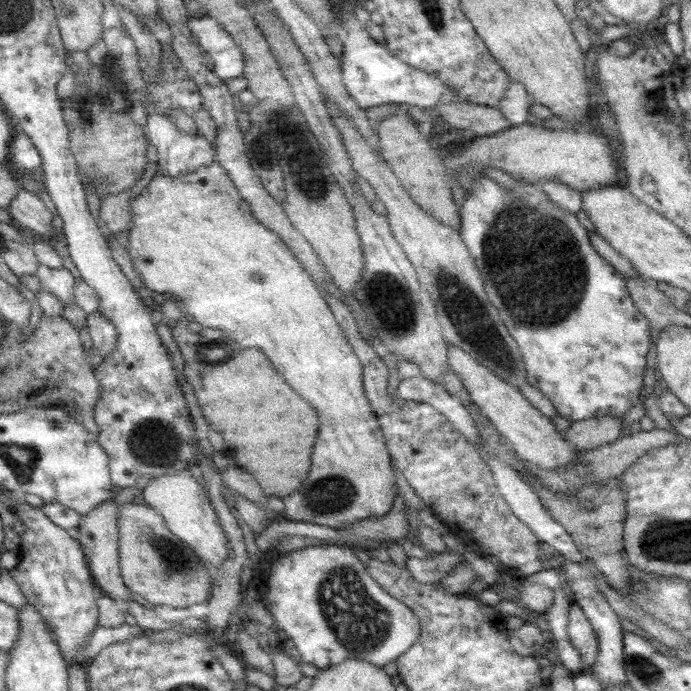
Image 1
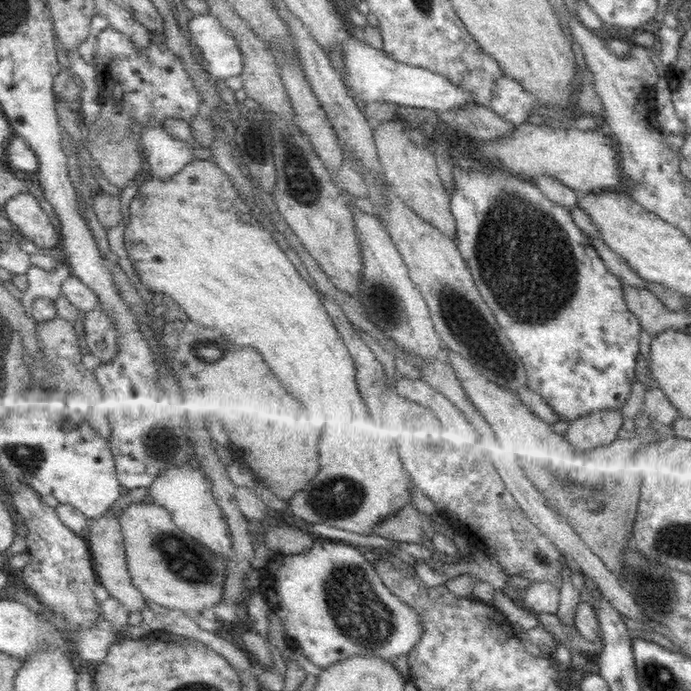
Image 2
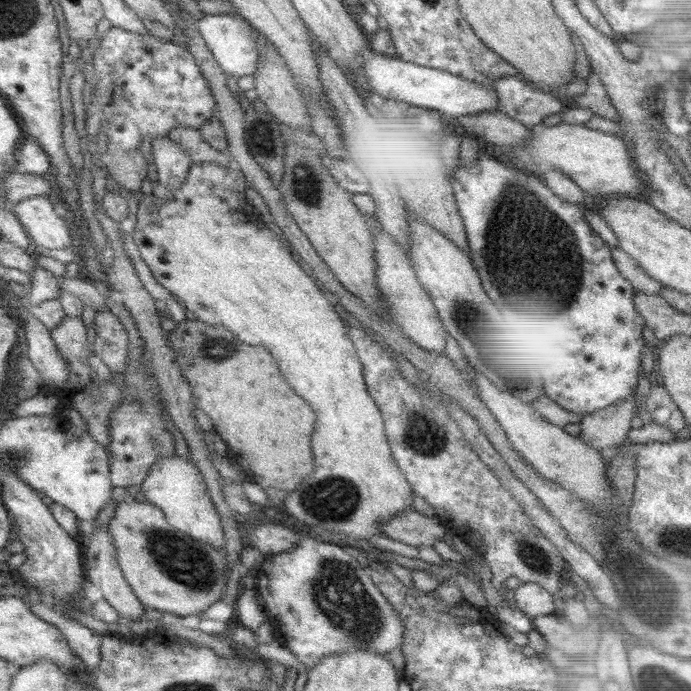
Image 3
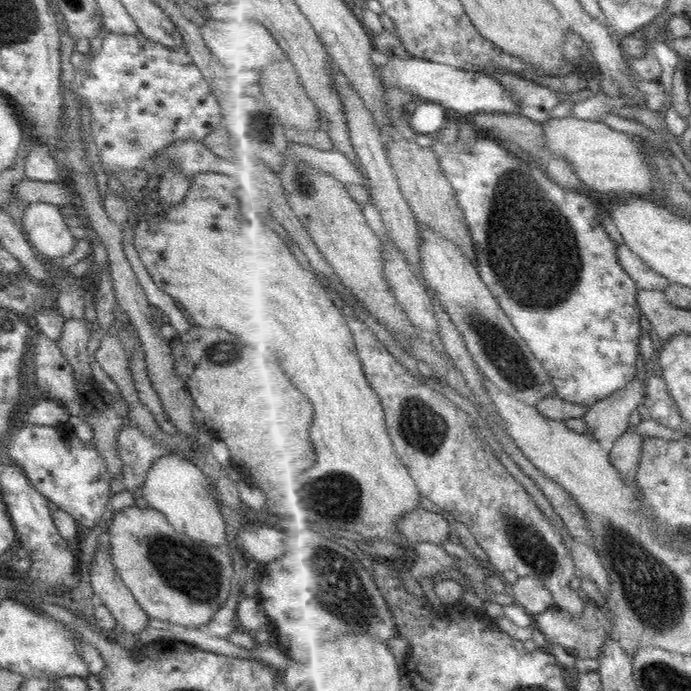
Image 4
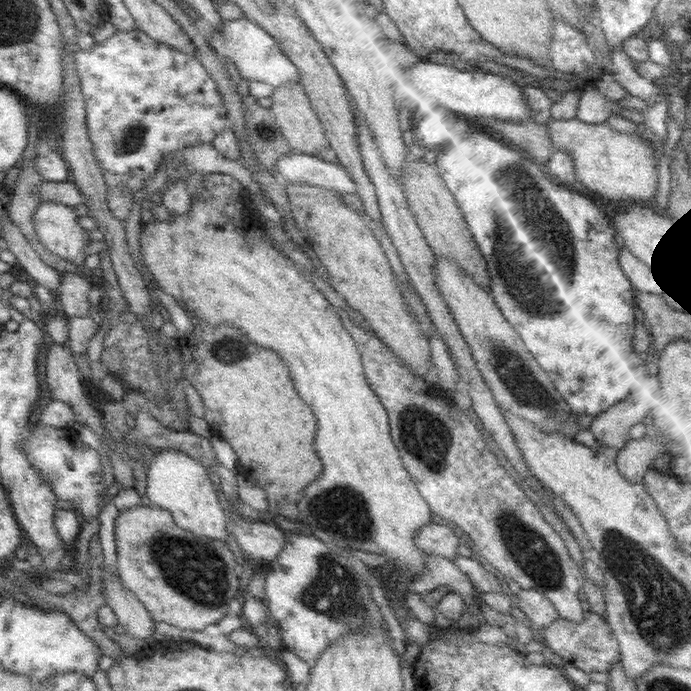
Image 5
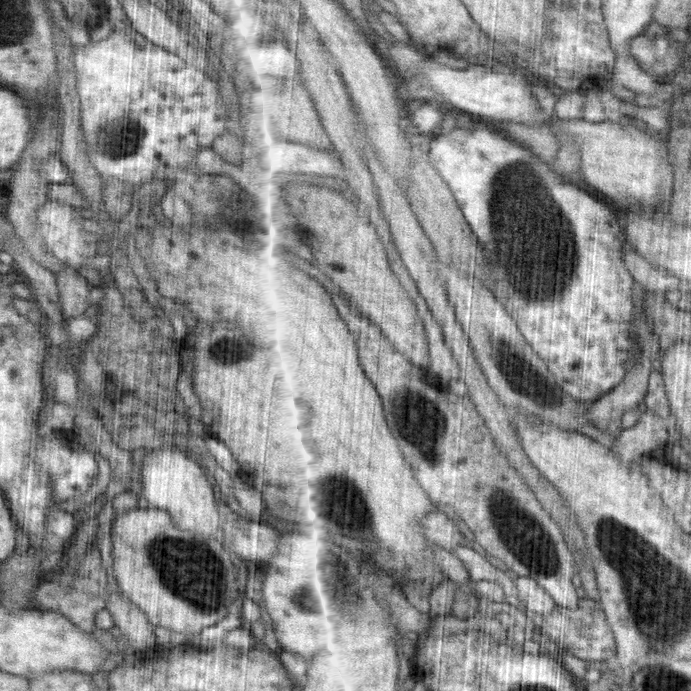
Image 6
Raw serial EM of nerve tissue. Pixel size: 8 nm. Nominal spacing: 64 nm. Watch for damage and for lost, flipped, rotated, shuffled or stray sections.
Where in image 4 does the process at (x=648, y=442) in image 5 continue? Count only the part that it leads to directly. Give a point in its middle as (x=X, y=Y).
(x=624, y=454)

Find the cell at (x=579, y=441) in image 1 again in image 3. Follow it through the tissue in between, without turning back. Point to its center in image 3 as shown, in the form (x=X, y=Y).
(x=608, y=428)

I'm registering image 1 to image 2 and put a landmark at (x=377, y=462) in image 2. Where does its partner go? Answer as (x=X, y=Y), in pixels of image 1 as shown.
(x=370, y=462)

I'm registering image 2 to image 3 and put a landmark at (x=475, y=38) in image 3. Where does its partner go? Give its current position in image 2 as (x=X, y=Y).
(x=468, y=38)

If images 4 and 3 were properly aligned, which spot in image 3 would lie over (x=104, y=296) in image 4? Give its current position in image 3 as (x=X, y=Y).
(x=104, y=290)

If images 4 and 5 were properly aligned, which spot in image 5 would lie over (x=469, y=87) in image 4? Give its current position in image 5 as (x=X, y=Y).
(x=465, y=88)

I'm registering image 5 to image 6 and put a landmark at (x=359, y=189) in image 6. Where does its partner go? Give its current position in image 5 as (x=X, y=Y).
(x=364, y=202)

